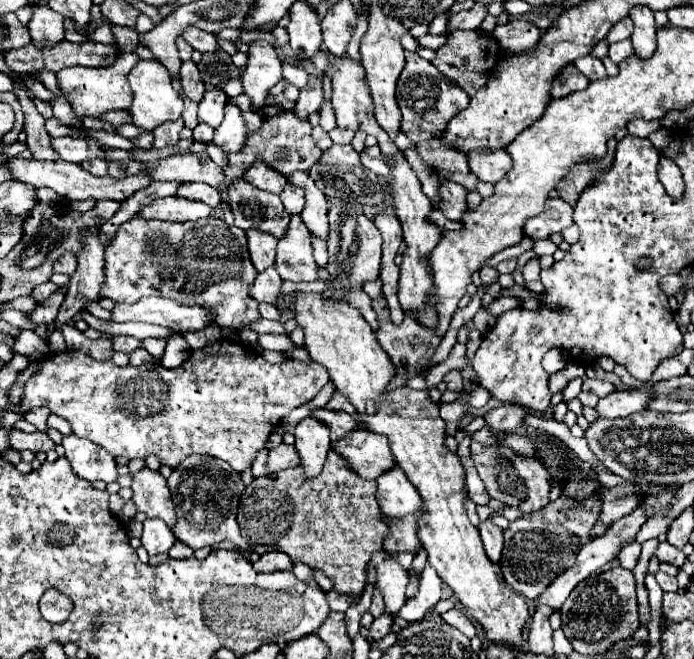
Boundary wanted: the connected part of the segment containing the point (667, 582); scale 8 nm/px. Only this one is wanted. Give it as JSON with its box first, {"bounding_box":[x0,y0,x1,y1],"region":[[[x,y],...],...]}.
{"bounding_box":[656,572,678,592],"region":[[[658,572],[658,574],[656,574],[656,580],[658,580],[658,584],[660,584],[660,588],[662,588],[664,592],[676,592],[676,590],[678,590],[676,578],[672,578],[672,576],[664,574],[664,572]]]}

